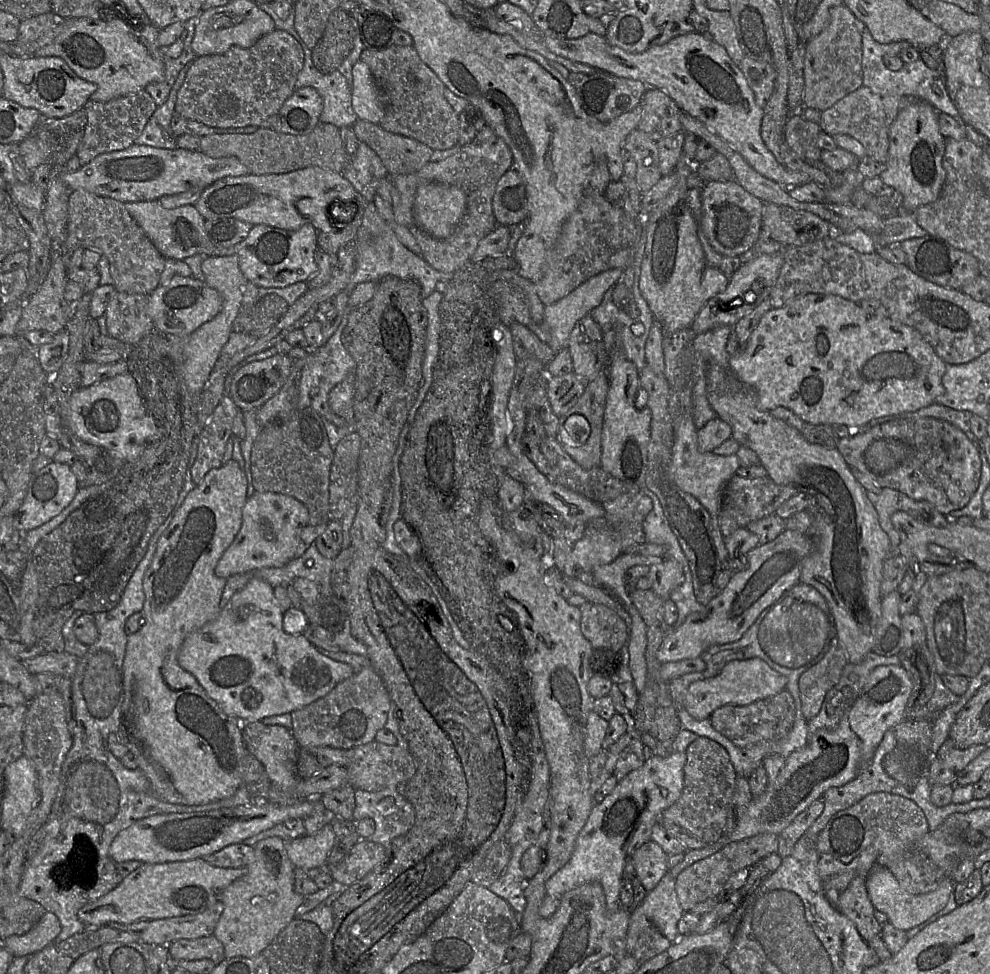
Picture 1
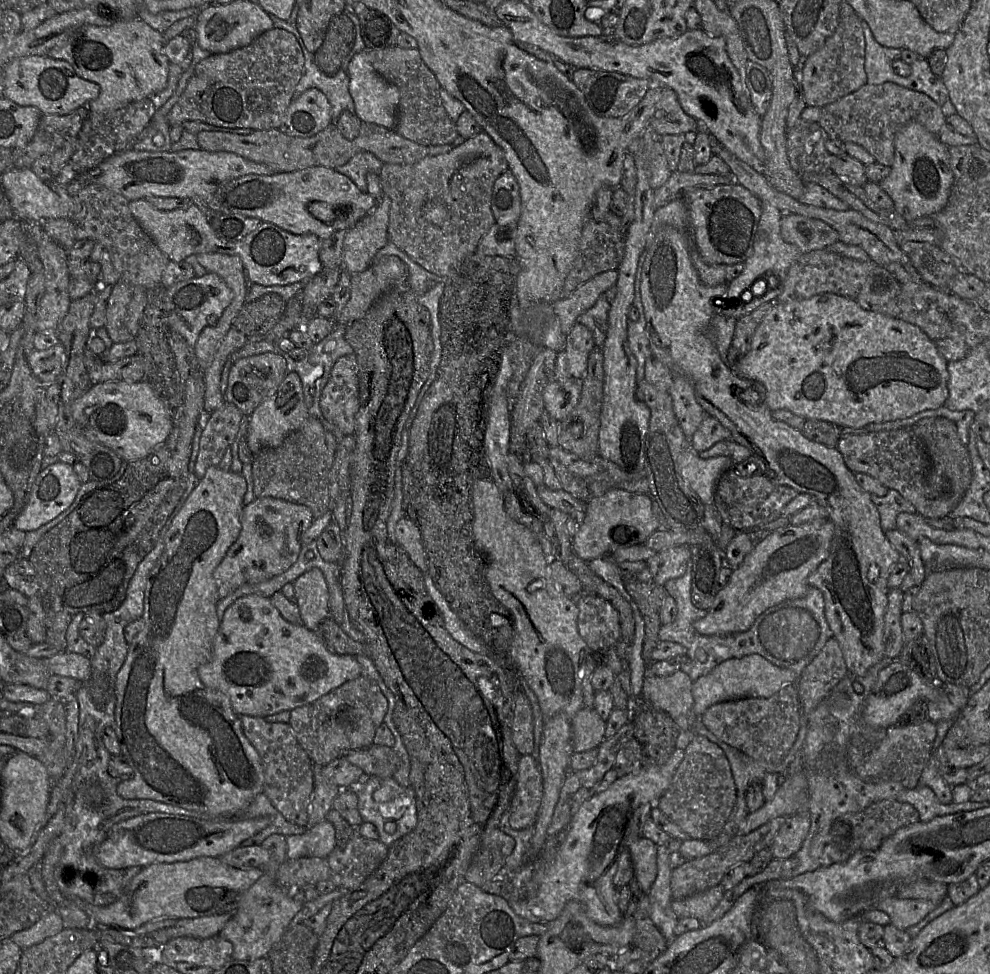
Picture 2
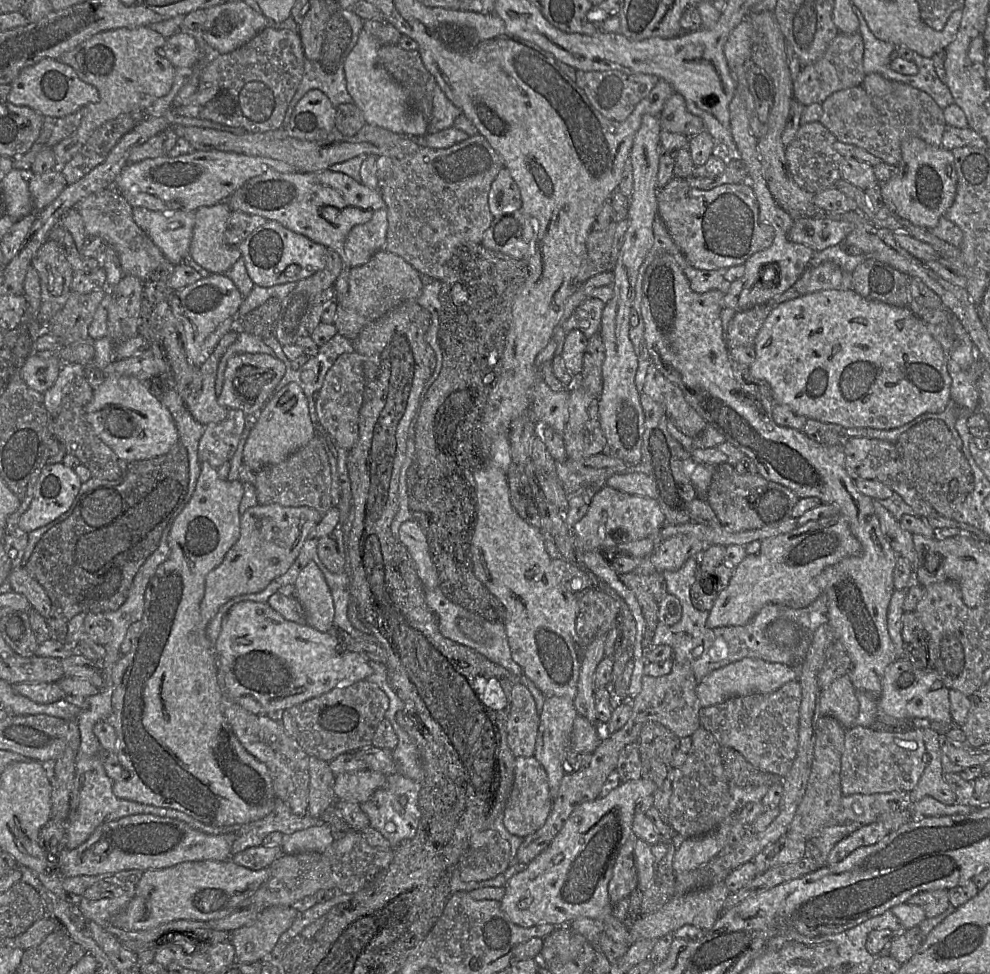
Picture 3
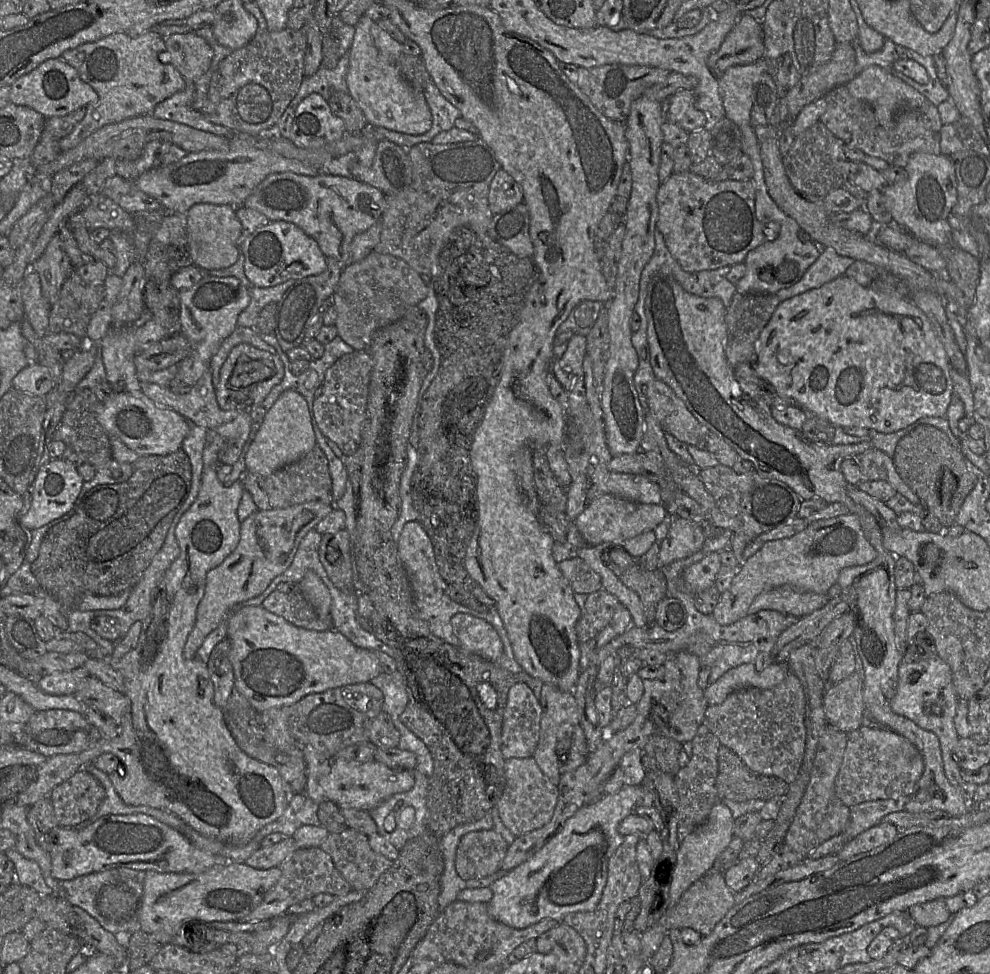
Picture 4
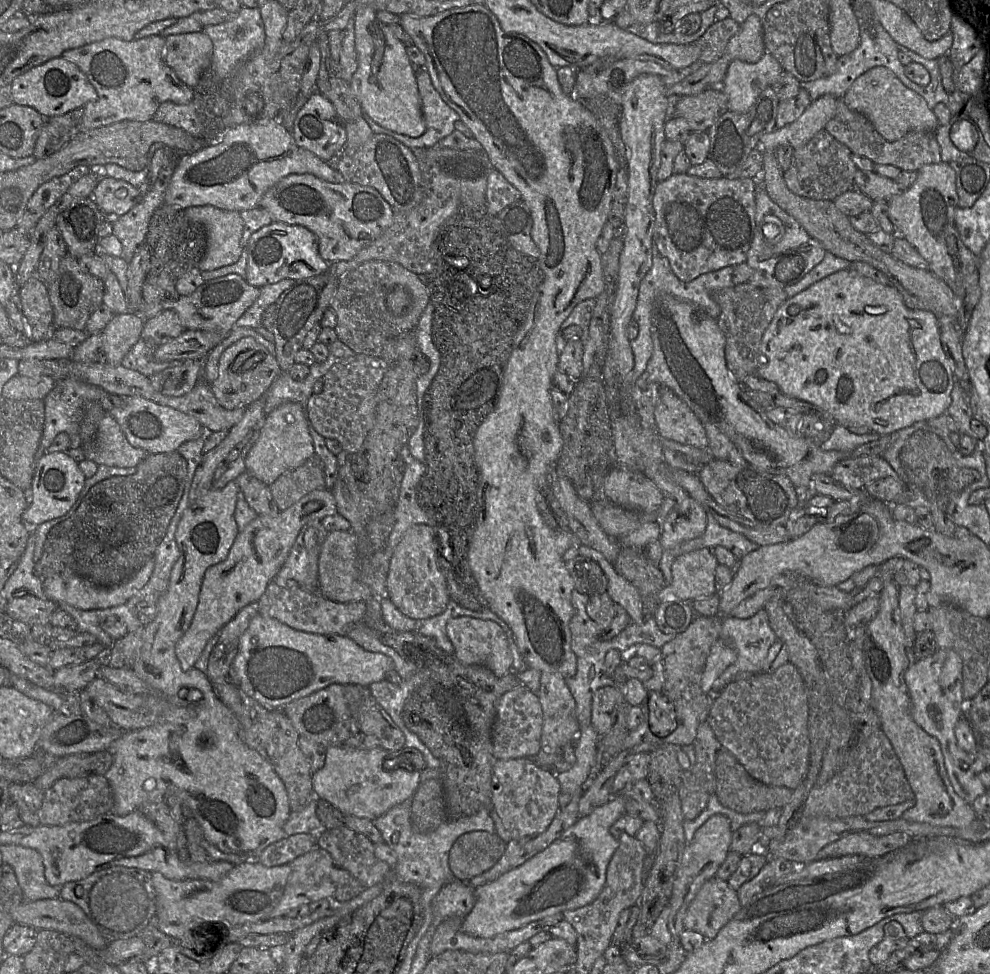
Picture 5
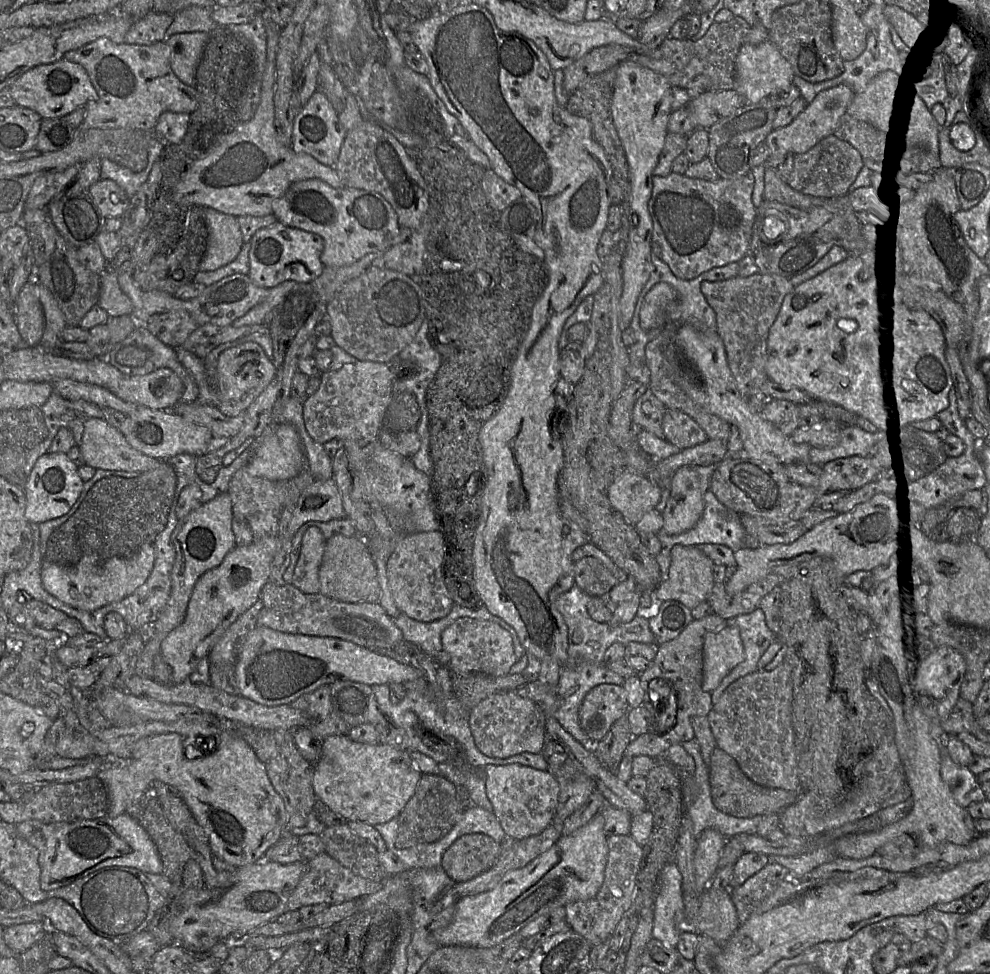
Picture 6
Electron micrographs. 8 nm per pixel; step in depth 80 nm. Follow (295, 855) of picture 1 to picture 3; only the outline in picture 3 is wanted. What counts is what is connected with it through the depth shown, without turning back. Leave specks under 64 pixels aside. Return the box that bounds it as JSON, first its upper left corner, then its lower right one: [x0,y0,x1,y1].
[282,823,334,854]

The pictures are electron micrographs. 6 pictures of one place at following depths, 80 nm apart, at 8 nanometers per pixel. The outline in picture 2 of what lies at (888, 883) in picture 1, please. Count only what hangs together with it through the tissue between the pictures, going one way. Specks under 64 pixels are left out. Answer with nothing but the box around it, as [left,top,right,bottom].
[877,896,937,930]

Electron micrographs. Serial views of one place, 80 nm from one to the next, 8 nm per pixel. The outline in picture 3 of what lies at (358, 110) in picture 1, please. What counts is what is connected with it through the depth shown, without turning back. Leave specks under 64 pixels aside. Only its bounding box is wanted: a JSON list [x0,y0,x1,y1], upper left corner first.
[344,30,428,136]

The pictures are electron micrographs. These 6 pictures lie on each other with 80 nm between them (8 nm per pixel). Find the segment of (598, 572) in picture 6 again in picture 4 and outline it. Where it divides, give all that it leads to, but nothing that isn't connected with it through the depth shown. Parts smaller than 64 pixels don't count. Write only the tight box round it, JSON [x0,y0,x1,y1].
[558,555,602,595]

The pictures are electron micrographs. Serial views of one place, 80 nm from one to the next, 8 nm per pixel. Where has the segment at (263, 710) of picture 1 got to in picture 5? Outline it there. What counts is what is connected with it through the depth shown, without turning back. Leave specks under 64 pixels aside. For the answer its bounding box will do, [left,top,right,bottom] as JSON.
[233,613,394,709]

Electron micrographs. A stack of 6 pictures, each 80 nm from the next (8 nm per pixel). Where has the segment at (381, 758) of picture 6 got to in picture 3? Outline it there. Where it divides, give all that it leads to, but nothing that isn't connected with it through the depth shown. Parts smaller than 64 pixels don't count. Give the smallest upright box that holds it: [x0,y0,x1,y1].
[335,769,386,802]

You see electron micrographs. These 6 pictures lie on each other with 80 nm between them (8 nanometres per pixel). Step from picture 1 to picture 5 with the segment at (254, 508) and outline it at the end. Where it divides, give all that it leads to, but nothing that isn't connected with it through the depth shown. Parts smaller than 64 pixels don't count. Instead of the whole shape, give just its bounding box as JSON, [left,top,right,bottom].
[175,489,337,670]

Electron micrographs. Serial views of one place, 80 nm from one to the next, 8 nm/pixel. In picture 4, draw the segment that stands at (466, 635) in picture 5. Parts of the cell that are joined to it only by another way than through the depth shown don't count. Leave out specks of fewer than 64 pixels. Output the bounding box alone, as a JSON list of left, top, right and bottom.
[451,613,503,662]

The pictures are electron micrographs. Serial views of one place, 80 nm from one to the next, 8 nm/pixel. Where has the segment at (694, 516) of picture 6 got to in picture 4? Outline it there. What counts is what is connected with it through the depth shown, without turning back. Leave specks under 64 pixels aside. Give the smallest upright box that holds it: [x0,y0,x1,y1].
[659,516,705,569]

